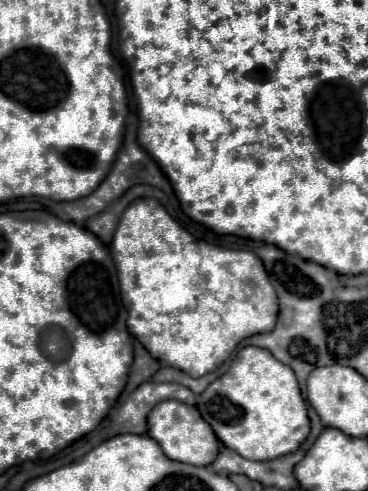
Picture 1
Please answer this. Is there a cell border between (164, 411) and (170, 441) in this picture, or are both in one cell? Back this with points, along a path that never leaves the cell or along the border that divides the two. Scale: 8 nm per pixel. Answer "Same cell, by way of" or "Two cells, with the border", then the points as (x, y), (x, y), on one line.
Same cell, by way of (168, 420), (158, 431), (166, 437)

